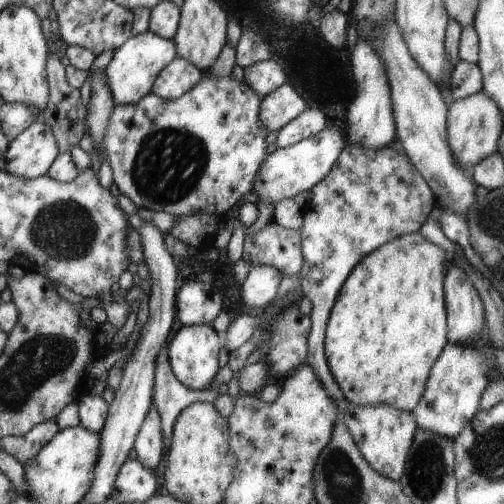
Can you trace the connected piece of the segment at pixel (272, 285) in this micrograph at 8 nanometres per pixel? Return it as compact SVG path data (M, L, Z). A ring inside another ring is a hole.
M271 265L252 267L240 286L239 300L250 310L264 309L278 298L277 289L283 278Z

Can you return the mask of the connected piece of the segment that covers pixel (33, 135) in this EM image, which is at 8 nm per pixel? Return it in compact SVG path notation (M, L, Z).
M41 121L26 128L10 142L11 147L4 156L7 162L4 170L13 176L34 179L47 175L61 154L55 132Z

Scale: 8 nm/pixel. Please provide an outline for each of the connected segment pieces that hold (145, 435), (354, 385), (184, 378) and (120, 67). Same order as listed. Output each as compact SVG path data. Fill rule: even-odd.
M153 403L138 432L134 450L136 458L155 472L165 454L162 428L160 412Z
M420 231L407 233L368 254L344 282L327 325L326 354L332 375L348 403L388 404L410 412L419 405L431 370L449 342L446 279L451 260L446 253Z
M177 325L173 332L173 340L167 346L169 351L169 362L178 381L188 389L202 391L208 389L220 370L218 350L220 340L218 334L210 328L210 325Z
M147 31L132 36L124 45L112 52L111 62L106 66L108 85L115 104L128 105L139 102L154 91L156 78L177 58L178 47L173 39L160 37Z

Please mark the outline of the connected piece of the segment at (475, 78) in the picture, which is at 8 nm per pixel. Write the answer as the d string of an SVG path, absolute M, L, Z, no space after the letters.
M459 59L450 80L451 99L462 99L483 90L483 74L477 64Z

